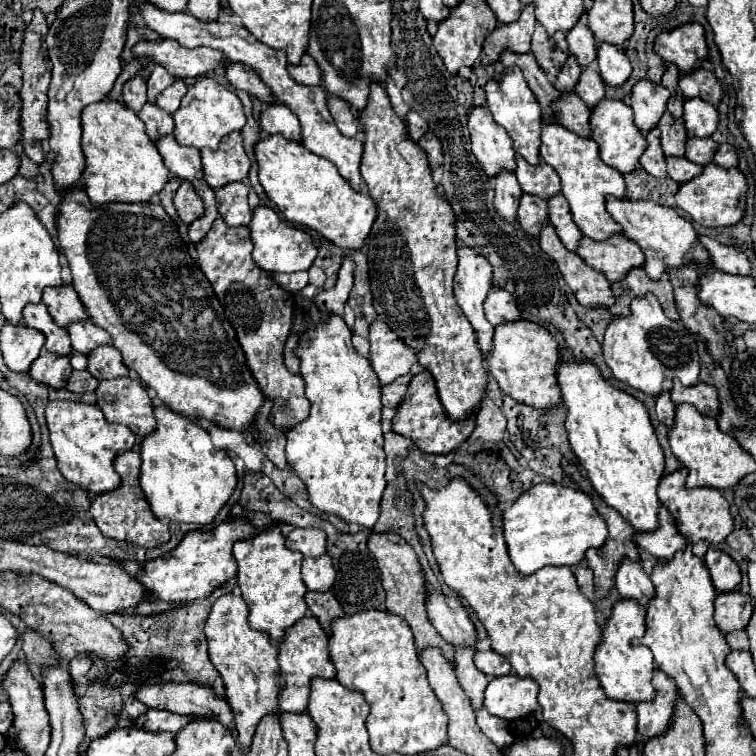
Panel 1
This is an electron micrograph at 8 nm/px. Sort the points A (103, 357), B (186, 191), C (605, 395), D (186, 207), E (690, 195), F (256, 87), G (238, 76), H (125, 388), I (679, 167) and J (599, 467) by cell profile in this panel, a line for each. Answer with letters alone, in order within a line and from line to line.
A
B D
C J
E
F G
H
I

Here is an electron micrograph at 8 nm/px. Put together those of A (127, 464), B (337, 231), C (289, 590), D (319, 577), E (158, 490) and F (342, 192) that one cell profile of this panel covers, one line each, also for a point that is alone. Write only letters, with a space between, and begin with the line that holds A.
A
B F
C
D
E

